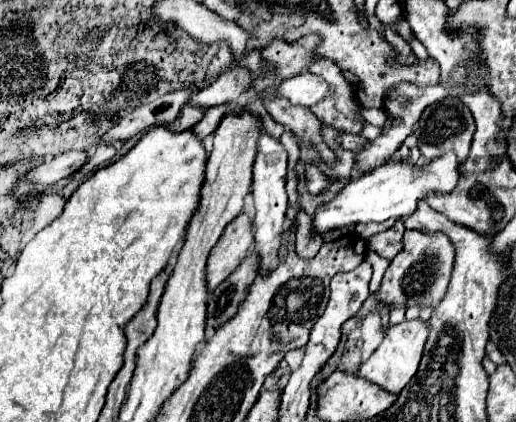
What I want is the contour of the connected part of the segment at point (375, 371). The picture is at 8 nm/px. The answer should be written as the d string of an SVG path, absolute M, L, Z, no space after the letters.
M422 319L402 321L398 325L392 325L386 331L384 341L378 345L378 349L370 355L370 359L360 367L356 375L380 385L382 389L388 389L390 393L400 393L400 389L404 389L404 385L408 385L408 381L416 375L416 369L420 365L422 351L428 339L428 331L430 331L430 325Z

